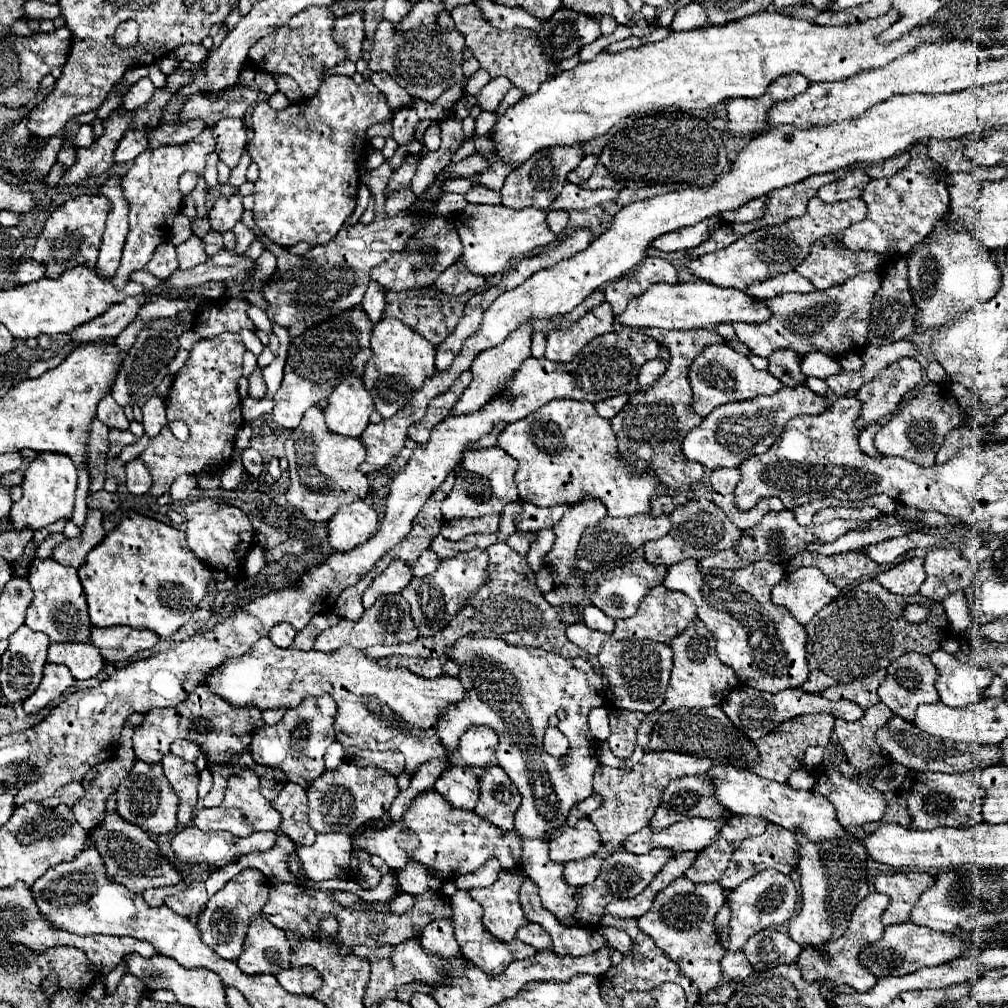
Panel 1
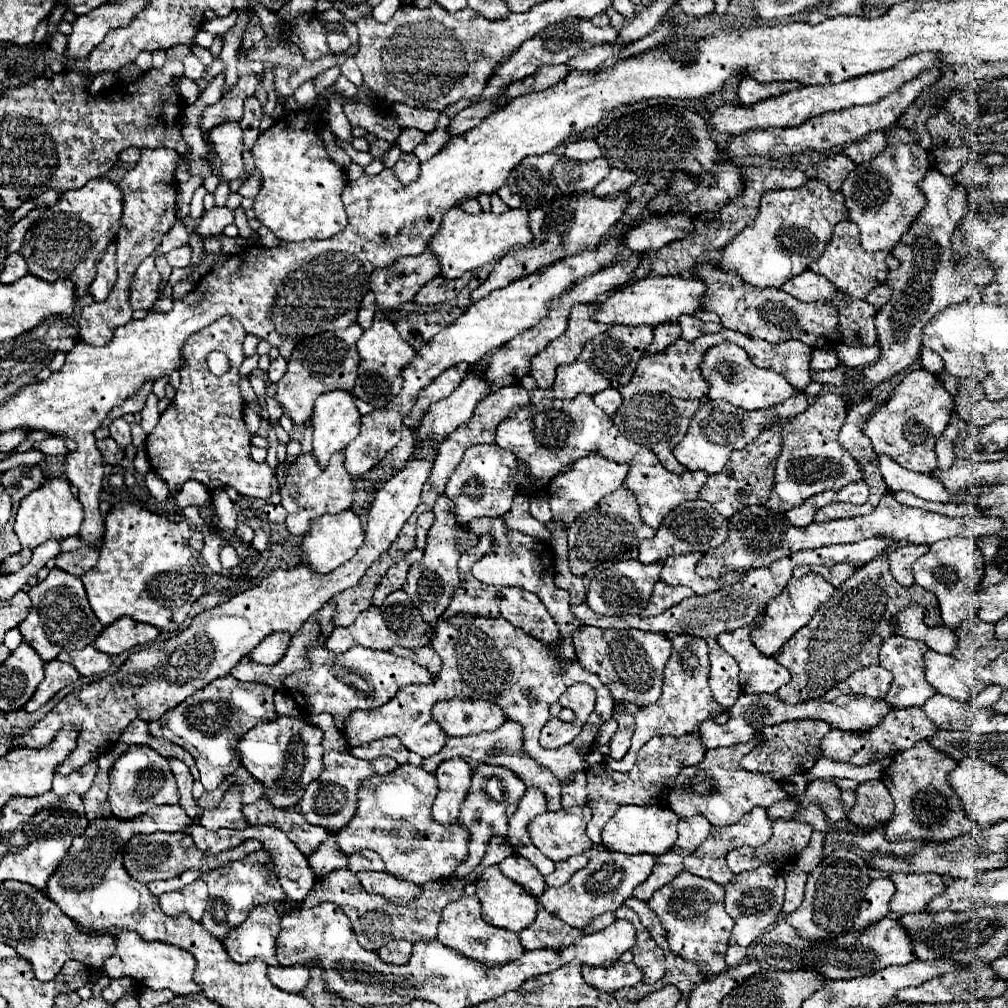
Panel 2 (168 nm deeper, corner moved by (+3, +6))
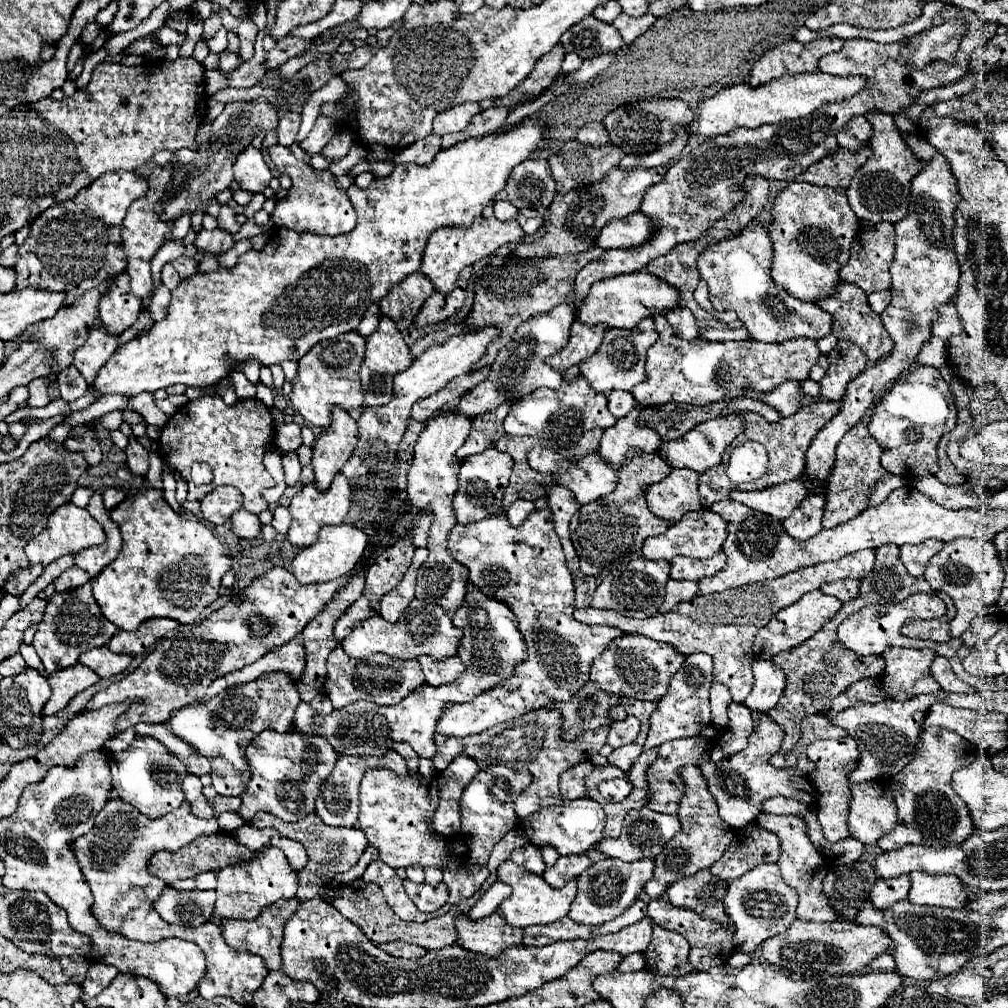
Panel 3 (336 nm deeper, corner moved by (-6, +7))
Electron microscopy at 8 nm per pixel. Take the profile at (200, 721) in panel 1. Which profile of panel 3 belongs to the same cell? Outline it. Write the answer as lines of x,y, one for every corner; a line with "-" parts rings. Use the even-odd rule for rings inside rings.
283,671
263,673
251,683
233,685
213,699
173,711
165,723
173,735
195,747
211,761
211,779
219,795
241,795
249,783
251,771
245,759
245,747
265,729
287,731
293,725
293,715
299,705
299,693
293,679

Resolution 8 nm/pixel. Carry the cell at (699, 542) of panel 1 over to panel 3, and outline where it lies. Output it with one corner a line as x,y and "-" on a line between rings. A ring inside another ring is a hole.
703,507
699,511
685,513
685,517
677,525
669,527
663,535
645,539
643,555
645,555
645,559
651,559
651,561
659,561
659,559
671,561
677,555
685,555
685,557
693,557
693,559
709,559
721,551
721,547
725,543
725,535
727,535
727,527
725,527
725,521
721,519
721,515

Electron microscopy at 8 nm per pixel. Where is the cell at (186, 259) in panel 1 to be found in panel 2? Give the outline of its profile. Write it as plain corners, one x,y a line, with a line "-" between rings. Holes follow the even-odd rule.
180,246
180,248
174,248
168,256
166,256
168,264
172,268
186,268
190,264
190,246

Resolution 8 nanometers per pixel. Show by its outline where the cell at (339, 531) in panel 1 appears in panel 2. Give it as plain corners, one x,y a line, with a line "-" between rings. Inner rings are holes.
344,510
336,516
320,516
312,520
308,534
300,542
300,558
302,564
308,566
316,574
328,574
354,558
356,550
362,546
364,540
364,530
360,524
360,518
352,510

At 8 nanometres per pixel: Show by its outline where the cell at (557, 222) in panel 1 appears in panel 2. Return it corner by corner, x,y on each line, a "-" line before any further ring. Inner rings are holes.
540,208
528,212
528,228
530,228
530,232
532,232
534,236
538,236
538,234
542,232
544,216
546,216
546,214
544,214
544,210
540,210

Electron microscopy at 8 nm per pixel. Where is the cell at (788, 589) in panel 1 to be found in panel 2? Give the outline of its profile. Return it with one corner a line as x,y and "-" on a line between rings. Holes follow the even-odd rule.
804,576
800,580
792,578
788,588
780,596
776,596
776,600
772,600
772,604
768,604
760,626
756,626
752,630
752,634
750,634
752,644
758,648
758,652
762,656
774,656
786,640
790,640
802,626
806,626
812,620
816,610
832,596
832,592
834,592
834,588
826,580
820,580
820,576

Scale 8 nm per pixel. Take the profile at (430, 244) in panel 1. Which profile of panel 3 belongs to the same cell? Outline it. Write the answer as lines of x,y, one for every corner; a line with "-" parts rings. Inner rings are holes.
421,271
407,275
401,283
389,289
389,295
379,301
381,313
391,317
395,325
403,331
413,325
415,315
419,313
425,299
433,293
433,283

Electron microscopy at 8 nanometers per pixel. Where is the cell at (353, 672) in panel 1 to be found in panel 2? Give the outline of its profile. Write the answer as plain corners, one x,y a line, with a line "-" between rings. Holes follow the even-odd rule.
318,646
318,648
310,648
308,650
310,654
310,668
304,670
304,672
294,672
292,676
286,678
284,682
284,688
292,694
296,706
300,708
300,712
308,712
308,714
322,714
322,712
328,712
334,716
334,722
338,728
342,728
344,720
348,720
350,712
352,710
370,710
370,708
378,708
382,704
386,704
402,686
408,686
408,684
430,684
434,678
430,676
430,672
426,672
426,668
420,668
418,664
414,664
412,660
408,658
400,658
400,656
394,656
390,652
372,652
368,648
350,648
348,652
344,654
332,654
328,652
326,648

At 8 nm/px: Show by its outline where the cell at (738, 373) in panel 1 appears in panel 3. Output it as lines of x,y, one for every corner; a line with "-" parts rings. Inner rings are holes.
793,379
781,383
781,387
775,387
773,391
769,391
769,395
757,395
755,391
747,391
743,395
751,399
759,399
771,407
777,407
777,411
781,411
781,417
793,415
801,407
801,401
805,397
801,389
801,381
793,381

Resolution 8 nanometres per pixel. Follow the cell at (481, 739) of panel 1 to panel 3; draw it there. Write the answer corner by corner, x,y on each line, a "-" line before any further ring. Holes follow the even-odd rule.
537,509
525,519
523,525
511,527
505,517
505,511
501,511
501,513
491,515
489,519
453,527
449,535
449,543
447,543
451,555
459,563
467,565
471,583
475,583
489,597
497,595
497,599
505,601
511,607
511,611
517,615
519,629
527,641
527,659
521,665
517,665
517,671
509,679
511,687
499,685
485,691
471,703
451,703
449,707
445,707
445,711
441,713
441,719
437,721
439,735
445,735
445,737
477,735
485,729
491,729
497,723
511,721
515,717
525,715
527,711
547,707
551,701
569,701
581,689
581,685
589,679
591,661
603,653
603,649
613,637
623,635
615,627
585,625
573,619
573,595
575,595
573,577
565,565
565,555
563,555
559,537
549,519
551,519
549,509

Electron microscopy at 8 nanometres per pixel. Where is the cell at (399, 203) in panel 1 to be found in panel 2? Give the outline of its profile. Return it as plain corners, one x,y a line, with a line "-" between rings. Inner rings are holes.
402,154
400,160
396,162
396,166
392,168
396,172
396,176
400,178
402,184
410,184
412,180
416,180
418,170
420,170
420,160
412,154

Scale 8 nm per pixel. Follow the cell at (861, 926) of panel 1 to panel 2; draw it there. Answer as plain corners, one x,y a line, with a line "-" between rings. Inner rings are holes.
890,878
872,880
868,890
866,890
866,898
860,906
858,924
854,926
854,930
864,930
864,926
870,926
870,924
882,920
890,910
888,902
890,902
894,892
896,892
896,886

